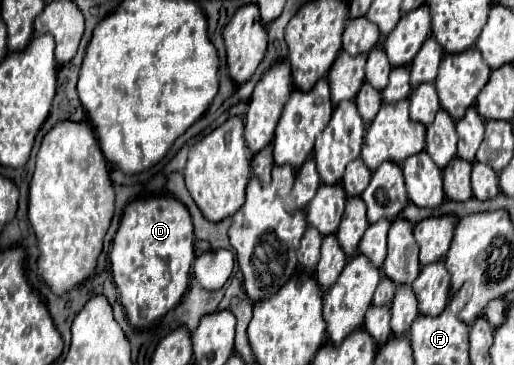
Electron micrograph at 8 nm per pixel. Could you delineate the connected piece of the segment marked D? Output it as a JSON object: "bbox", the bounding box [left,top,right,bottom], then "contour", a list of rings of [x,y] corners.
{"bbox":[110,196,194,328],"contour":[[[172,196],[134,200],[126,206],[110,262],[120,302],[134,328],[146,328],[174,310],[188,290],[194,264],[194,228],[188,208]]]}

